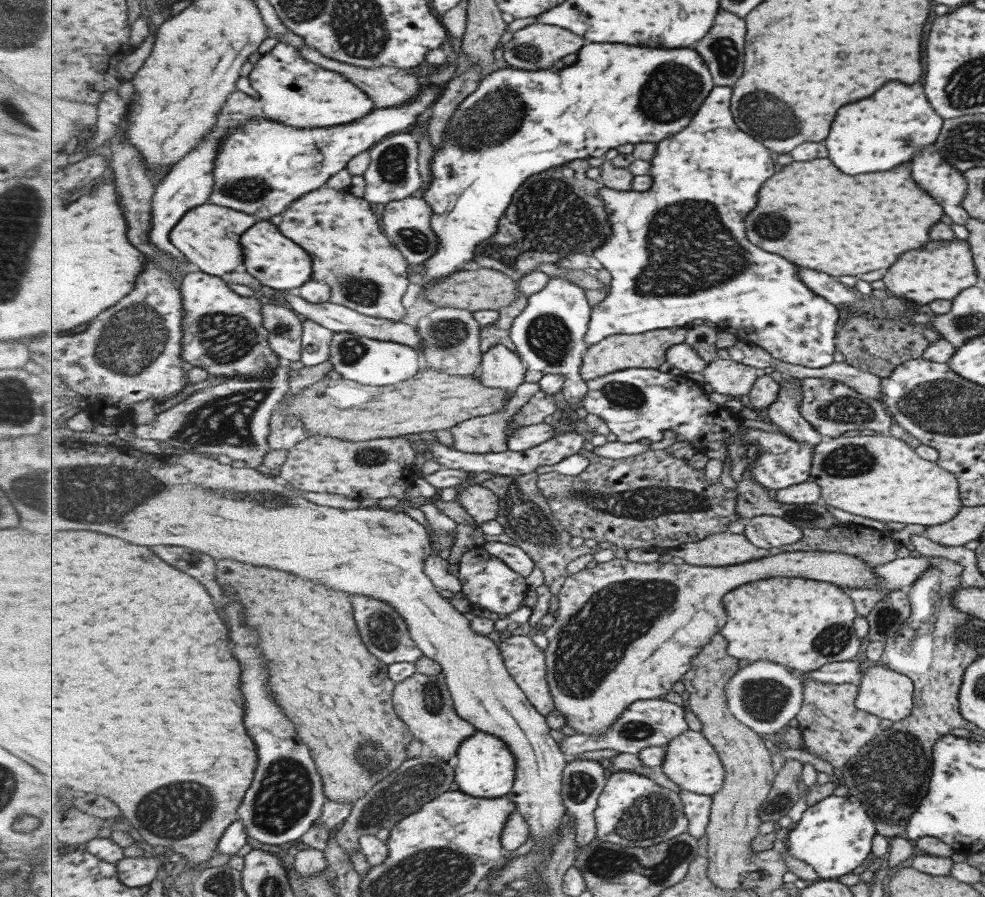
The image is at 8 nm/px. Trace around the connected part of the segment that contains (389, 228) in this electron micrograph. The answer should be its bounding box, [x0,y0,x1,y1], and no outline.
[380,194,439,265]

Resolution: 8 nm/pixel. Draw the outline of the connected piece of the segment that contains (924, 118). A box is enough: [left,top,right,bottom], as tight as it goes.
[825,82,942,176]

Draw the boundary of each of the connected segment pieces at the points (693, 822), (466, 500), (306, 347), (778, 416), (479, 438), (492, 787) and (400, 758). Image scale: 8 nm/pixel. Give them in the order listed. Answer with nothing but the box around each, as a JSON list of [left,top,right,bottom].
[[679,790,714,838],[457,484,500,525],[301,318,334,367],[767,375,824,446],[449,382,542,454],[454,730,517,798],[217,560,414,805]]

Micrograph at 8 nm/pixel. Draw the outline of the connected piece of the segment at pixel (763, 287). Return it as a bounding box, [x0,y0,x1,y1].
[586,86,839,368]

